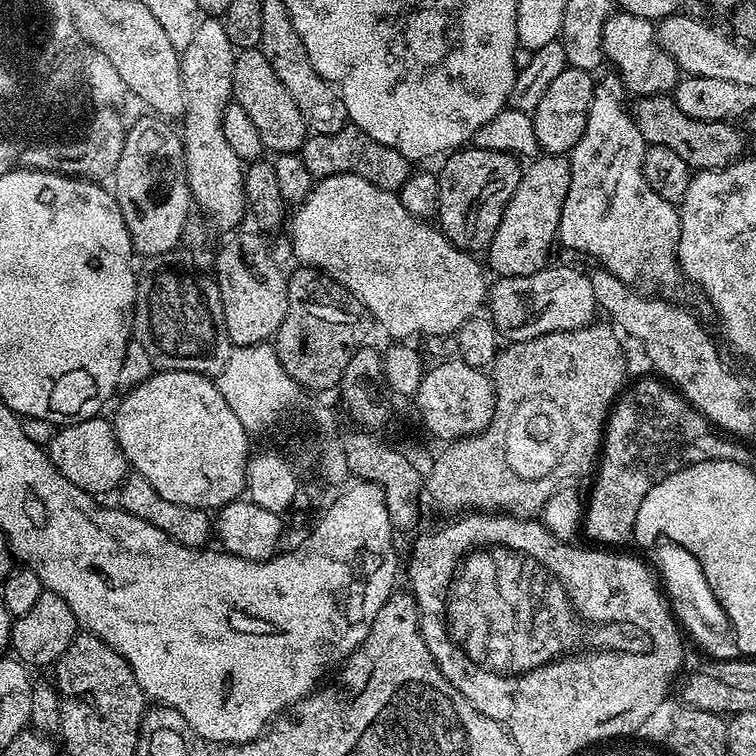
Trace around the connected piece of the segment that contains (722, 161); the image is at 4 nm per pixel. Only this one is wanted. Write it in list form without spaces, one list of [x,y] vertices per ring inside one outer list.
[[[671,95],[641,96],[635,101],[634,115],[638,130],[642,130],[642,138],[649,145],[666,146],[666,150],[674,150],[682,162],[686,162],[693,170],[705,168],[725,168],[745,155],[745,133],[736,129],[735,123],[726,120],[698,120],[682,114],[678,110],[675,99]]]

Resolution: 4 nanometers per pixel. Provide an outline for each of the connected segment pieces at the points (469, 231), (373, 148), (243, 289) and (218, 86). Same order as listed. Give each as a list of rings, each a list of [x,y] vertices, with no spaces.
[[[465,146],[449,155],[441,168],[438,168],[438,227],[451,244],[464,252],[483,253],[494,238],[494,230],[498,230],[498,222],[502,222],[502,214],[514,194],[518,190],[518,182],[522,164],[509,152],[498,150],[482,150],[475,146]]]
[[[346,126],[334,134],[317,132],[309,135],[298,154],[313,178],[323,178],[334,174],[354,174],[366,178],[366,182],[387,192],[399,190],[410,175],[410,162],[407,158],[398,154],[398,150],[390,146],[382,146],[382,142],[370,138],[366,130],[355,126]]]
[[[237,231],[235,234],[237,236],[232,236],[224,245],[218,248],[216,253],[216,266],[214,269],[214,279],[218,287],[220,287],[220,297],[222,298],[222,314],[226,318],[226,330],[228,331],[228,336],[232,340],[233,345],[239,346],[242,344],[263,344],[265,342],[271,341],[276,335],[276,331],[282,326],[282,322],[286,318],[286,310],[288,309],[288,276],[286,272],[276,265],[276,260],[272,257],[272,252],[268,249],[268,244],[259,236],[256,232],[240,232]]]
[[[220,18],[201,19],[190,46],[180,52],[180,73],[184,91],[182,139],[184,141],[184,169],[188,175],[188,189],[192,203],[201,208],[220,228],[235,229],[246,210],[244,193],[245,169],[230,150],[226,134],[222,134],[222,118],[232,94],[232,75],[237,49],[226,38],[224,21]]]

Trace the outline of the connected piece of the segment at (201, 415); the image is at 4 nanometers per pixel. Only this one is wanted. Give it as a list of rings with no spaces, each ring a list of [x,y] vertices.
[[[156,370],[146,382],[127,389],[119,400],[120,405],[116,408],[116,416],[114,415],[118,446],[124,451],[131,471],[146,478],[146,482],[150,482],[150,486],[154,486],[154,490],[158,490],[158,494],[166,498],[166,502],[219,510],[245,495],[248,486],[250,433],[242,426],[242,422],[238,422],[226,398],[222,398],[213,377],[186,370]]]

